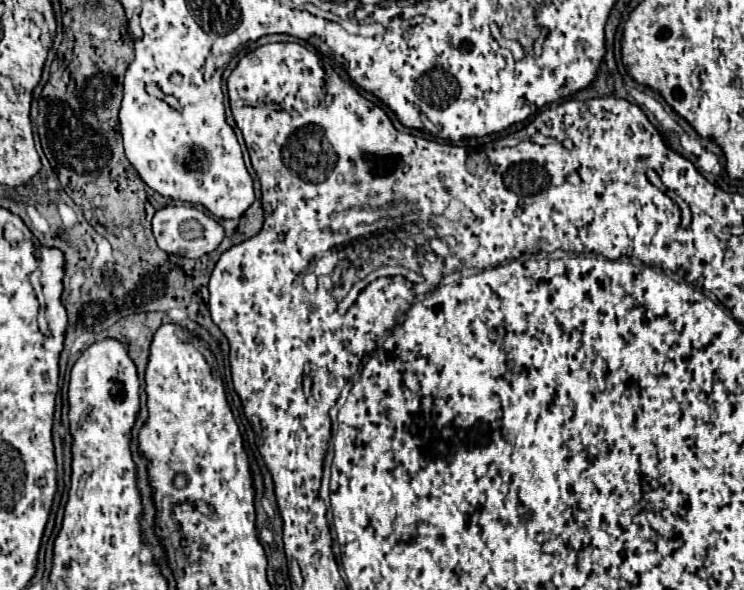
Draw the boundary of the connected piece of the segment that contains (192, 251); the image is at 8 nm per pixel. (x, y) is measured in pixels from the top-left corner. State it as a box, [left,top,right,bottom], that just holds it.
[153,205,225,259]

